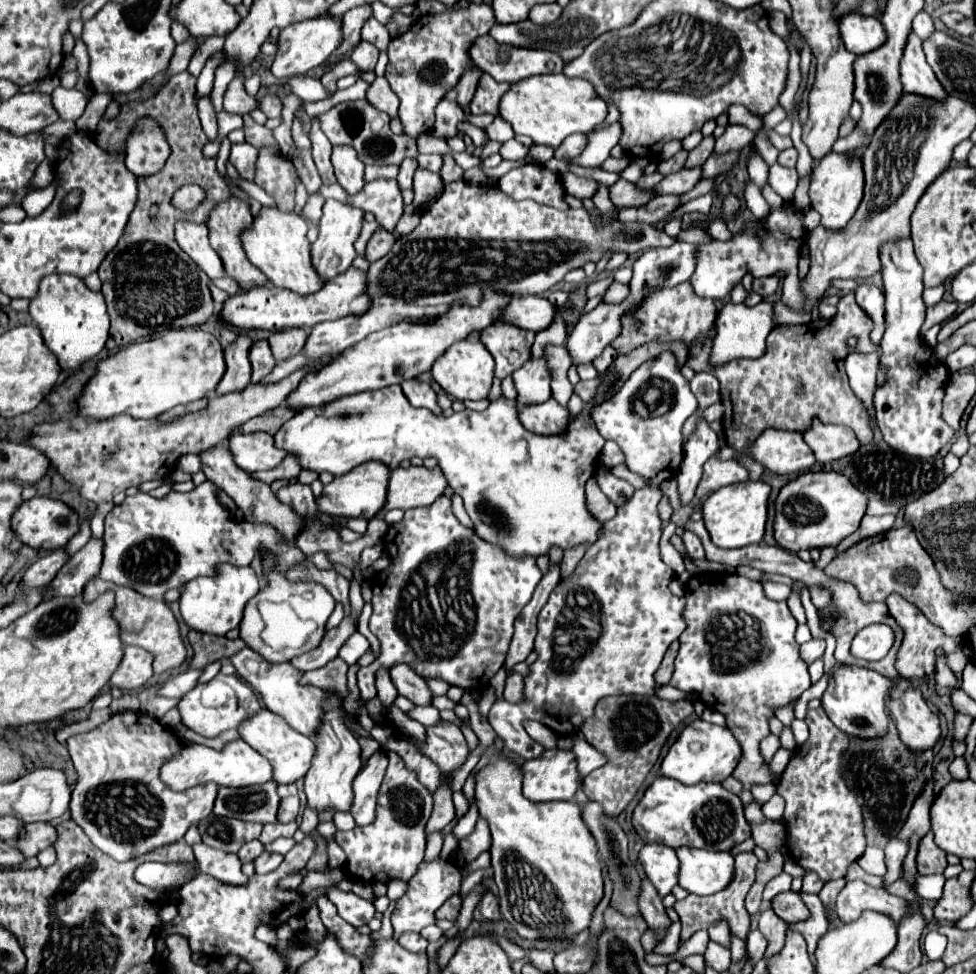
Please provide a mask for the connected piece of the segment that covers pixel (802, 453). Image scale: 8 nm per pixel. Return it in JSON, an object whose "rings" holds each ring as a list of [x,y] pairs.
{"rings":[[[766,429],[748,449],[744,449],[744,455],[778,475],[802,473],[816,463],[812,449],[808,449],[798,431]]]}

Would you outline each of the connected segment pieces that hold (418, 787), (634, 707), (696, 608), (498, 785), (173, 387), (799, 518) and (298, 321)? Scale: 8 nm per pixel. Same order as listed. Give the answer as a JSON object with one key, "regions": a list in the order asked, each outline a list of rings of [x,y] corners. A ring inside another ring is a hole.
{"regions":[[[[388,751],[388,813],[376,813],[370,825],[356,825],[350,831],[338,831],[336,843],[346,853],[346,873],[360,875],[360,881],[390,883],[394,879],[408,881],[424,859],[426,823],[432,813],[432,793],[418,781],[402,757]]],[[[616,695],[600,699],[596,713],[584,719],[580,731],[594,749],[606,755],[608,763],[594,769],[582,783],[582,789],[586,785],[586,797],[602,803],[610,817],[618,817],[644,783],[670,731],[686,721],[692,711],[694,707],[690,701],[664,701],[650,695]]],[[[704,573],[694,575],[686,583],[686,611],[684,619],[688,621],[686,631],[680,635],[680,651],[674,661],[676,669],[670,679],[670,685],[680,691],[696,691],[700,699],[710,707],[722,713],[728,721],[728,727],[736,741],[742,747],[742,759],[732,775],[744,783],[744,793],[740,795],[744,807],[752,801],[750,785],[752,783],[770,783],[772,773],[760,755],[760,741],[770,733],[768,721],[776,715],[774,711],[796,701],[808,687],[810,675],[808,665],[798,653],[798,643],[794,639],[796,619],[792,617],[786,601],[772,601],[764,595],[762,583],[750,581],[738,573]]],[[[500,755],[476,777],[476,803],[492,831],[492,867],[494,883],[500,889],[500,913],[524,939],[564,939],[570,945],[578,933],[590,927],[592,913],[604,897],[602,865],[596,853],[596,841],[580,817],[580,807],[574,801],[528,803],[522,795],[520,767]]],[[[180,329],[180,331],[168,331],[164,337],[150,339],[150,341],[138,341],[132,343],[126,349],[120,349],[118,353],[110,355],[108,359],[98,363],[96,375],[88,381],[78,405],[84,415],[106,419],[120,413],[128,413],[136,419],[154,419],[160,413],[176,407],[186,405],[190,401],[206,397],[210,391],[216,389],[218,381],[226,373],[226,361],[224,361],[224,349],[220,341],[212,333],[204,333],[200,329]]],[[[808,471],[780,489],[774,501],[774,511],[774,539],[780,547],[798,553],[802,549],[838,545],[844,537],[852,535],[864,517],[866,497],[840,473]]],[[[348,267],[340,277],[330,279],[320,293],[312,293],[312,297],[296,297],[296,293],[288,293],[288,289],[276,289],[276,287],[260,287],[250,289],[246,293],[238,293],[230,297],[222,309],[220,309],[220,321],[224,321],[230,327],[248,331],[248,329],[266,329],[266,331],[282,331],[290,327],[302,327],[312,329],[312,325],[332,319],[342,319],[348,315],[364,315],[372,305],[372,297],[368,295],[368,279],[366,273]]]]}

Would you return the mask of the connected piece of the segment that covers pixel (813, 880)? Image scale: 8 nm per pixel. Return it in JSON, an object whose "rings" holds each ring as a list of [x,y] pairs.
{"rings":[[[804,871],[804,877],[802,877],[802,889],[804,891],[808,891],[808,893],[820,893],[820,889],[822,889],[822,881],[820,881],[820,877],[816,875],[816,873],[812,873],[812,871]]]}

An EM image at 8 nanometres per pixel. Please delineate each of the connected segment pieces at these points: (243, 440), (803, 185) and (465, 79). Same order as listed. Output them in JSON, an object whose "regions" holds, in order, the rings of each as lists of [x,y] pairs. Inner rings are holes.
{"regions":[[[[234,433],[230,439],[230,453],[234,457],[234,463],[244,469],[246,473],[274,469],[282,457],[286,455],[282,449],[274,447],[274,437],[268,433]]],[[[808,177],[806,179],[800,179],[798,181],[798,189],[796,189],[796,195],[794,195],[794,203],[796,203],[796,209],[806,213],[810,209],[810,199],[808,199]]],[[[472,69],[472,71],[468,71],[468,73],[464,73],[462,75],[462,79],[458,81],[458,85],[446,95],[446,99],[450,99],[450,101],[456,101],[462,109],[466,109],[468,107],[468,103],[472,101],[472,95],[474,95],[474,91],[476,91],[476,85],[478,85],[478,79],[480,79],[480,69]]]]}

